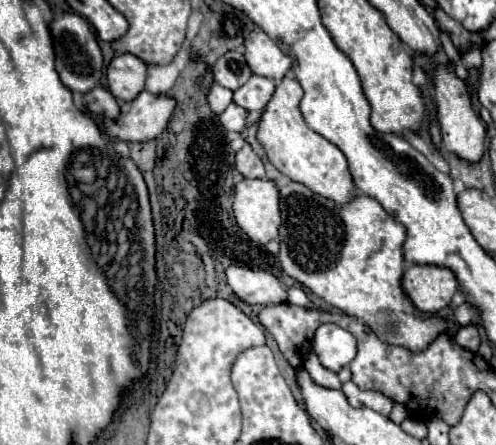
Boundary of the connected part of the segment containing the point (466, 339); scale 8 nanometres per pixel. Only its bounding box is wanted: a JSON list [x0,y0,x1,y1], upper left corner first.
[454,325,480,351]

